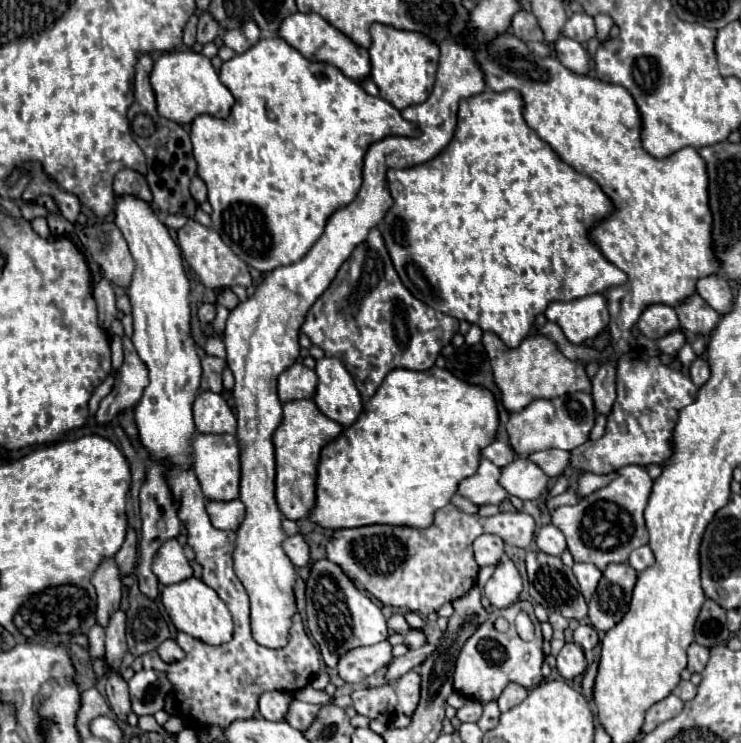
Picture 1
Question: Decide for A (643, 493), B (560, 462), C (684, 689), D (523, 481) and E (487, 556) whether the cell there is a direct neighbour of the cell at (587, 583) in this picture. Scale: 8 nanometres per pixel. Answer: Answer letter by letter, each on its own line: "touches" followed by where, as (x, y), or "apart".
A: touches (591, 564)
B: apart
C: apart
D: apart
E: apart

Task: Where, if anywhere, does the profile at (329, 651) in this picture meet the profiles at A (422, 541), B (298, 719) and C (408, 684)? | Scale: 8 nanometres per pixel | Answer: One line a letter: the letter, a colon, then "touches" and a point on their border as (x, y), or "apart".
A: touches (353, 581)
B: apart
C: apart

